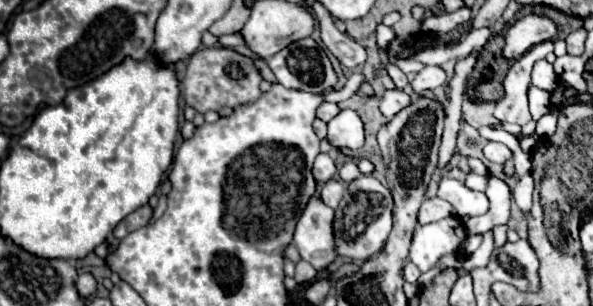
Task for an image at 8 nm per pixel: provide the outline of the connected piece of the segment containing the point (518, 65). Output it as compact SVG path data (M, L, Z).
M546 40L542 44L536 44L526 54L522 54L506 72L503 81L504 96L500 102L496 102L494 116L498 120L514 122L520 126L526 126L530 122L530 112L527 90L530 86L530 72L536 60L544 58L550 50L554 50L554 40Z

